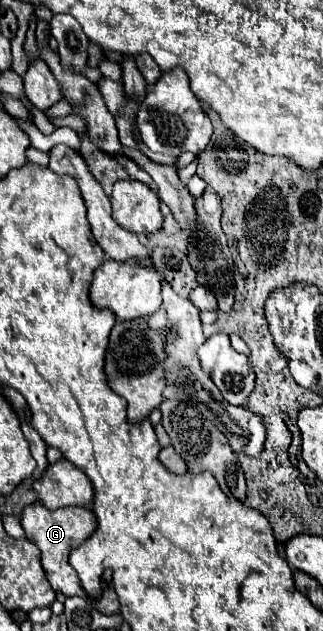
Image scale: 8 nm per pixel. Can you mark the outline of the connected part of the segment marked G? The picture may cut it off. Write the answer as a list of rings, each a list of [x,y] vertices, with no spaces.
[[[32,503],[22,513],[22,527],[26,531],[26,537],[40,549],[40,563],[46,571],[46,577],[48,577],[52,589],[64,593],[66,597],[78,595],[78,597],[88,599],[86,591],[80,587],[82,583],[80,583],[74,567],[68,563],[68,557],[70,557],[72,549],[76,549],[82,541],[86,541],[94,533],[94,529],[96,529],[94,511],[90,507],[64,507],[64,509],[50,511],[42,503]]]

